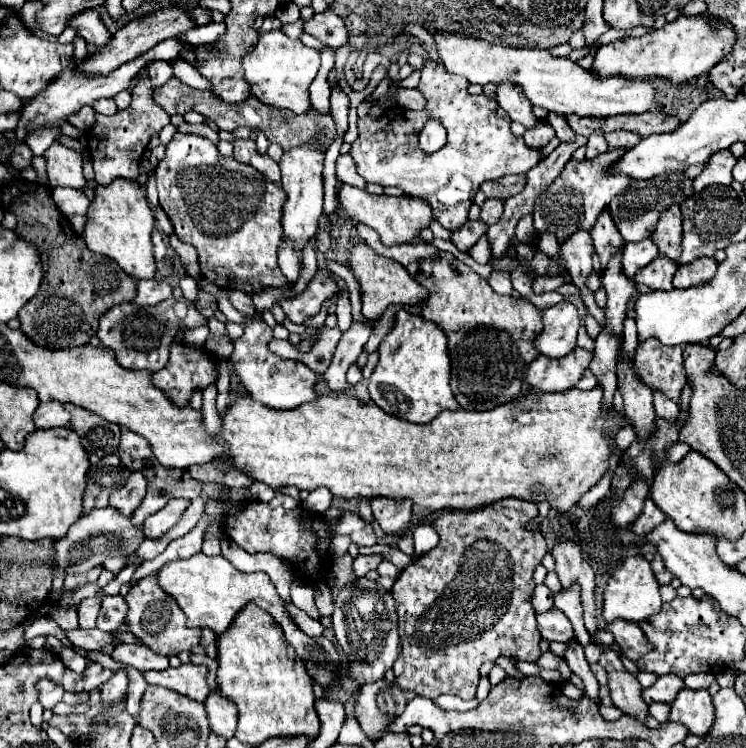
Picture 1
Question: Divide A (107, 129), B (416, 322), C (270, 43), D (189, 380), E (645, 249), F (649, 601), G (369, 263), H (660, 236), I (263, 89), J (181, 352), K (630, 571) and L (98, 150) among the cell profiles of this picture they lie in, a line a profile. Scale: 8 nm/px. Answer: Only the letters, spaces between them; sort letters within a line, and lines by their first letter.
A L
B
C I
D J
E
F K
G
H

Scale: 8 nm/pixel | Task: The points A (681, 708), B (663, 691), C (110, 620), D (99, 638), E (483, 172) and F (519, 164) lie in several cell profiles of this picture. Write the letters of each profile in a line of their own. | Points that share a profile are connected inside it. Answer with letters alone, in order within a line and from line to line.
A
B
C
D
E F

